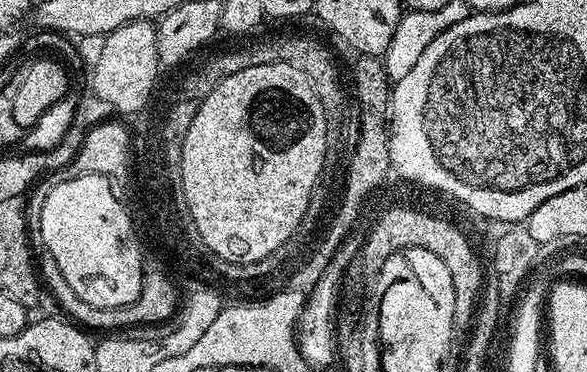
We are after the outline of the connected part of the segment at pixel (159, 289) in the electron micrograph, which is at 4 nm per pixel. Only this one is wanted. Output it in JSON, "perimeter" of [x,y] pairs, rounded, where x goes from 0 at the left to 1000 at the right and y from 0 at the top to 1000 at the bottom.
{"perimeter":[[[80,677],[70,680],[70,694],[66,685],[65,734],[72,750],[73,777],[80,788],[82,780],[89,788],[90,806],[111,833],[107,841],[121,863],[135,871],[138,879],[148,882],[152,890],[177,887],[170,892],[204,892],[210,890],[204,887],[210,876],[232,876],[237,866],[273,866],[266,871],[279,871],[303,833],[303,820],[295,804],[293,772],[286,763],[286,747],[278,715],[254,715],[250,720],[250,747],[242,763],[242,785],[235,796],[235,806],[228,806],[221,817],[203,823],[201,828],[167,828],[165,823],[147,817],[147,806],[140,806],[133,796],[133,785],[126,785],[126,774],[119,774],[119,763],[112,763],[112,742],[106,742],[106,728],[99,723],[92,688],[85,688]]]}

